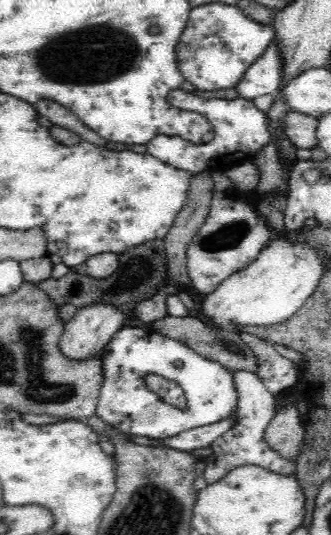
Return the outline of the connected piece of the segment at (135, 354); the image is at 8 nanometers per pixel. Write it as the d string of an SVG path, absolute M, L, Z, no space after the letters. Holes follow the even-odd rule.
M123 326L103 348L103 386L97 404L97 416L125 436L167 440L179 436L181 432L227 420L233 412L237 412L237 406L239 396L233 372L223 368L219 362L199 356L199 352L193 352L179 340L161 336L153 330L147 332L143 328ZM149 374L161 376L165 384L175 380L177 388L183 388L185 392L187 410L181 412L151 392L145 384Z

